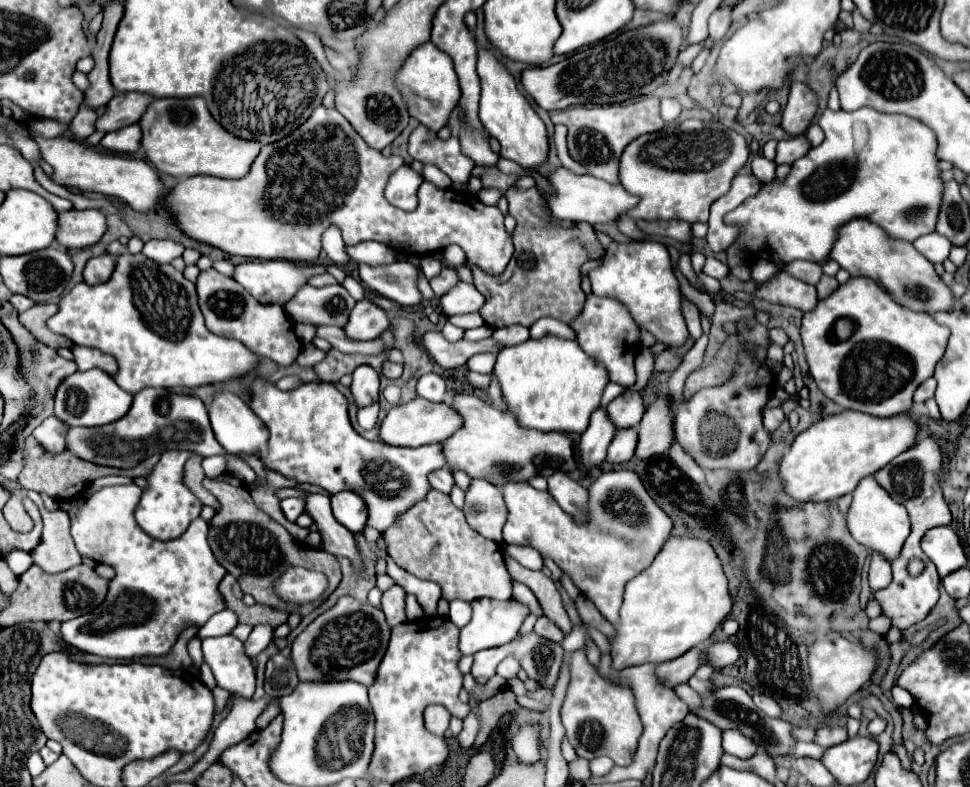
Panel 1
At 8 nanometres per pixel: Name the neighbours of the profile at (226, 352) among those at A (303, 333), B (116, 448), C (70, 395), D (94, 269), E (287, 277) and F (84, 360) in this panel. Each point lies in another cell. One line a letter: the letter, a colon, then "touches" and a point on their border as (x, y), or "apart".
A: apart
B: touches (148, 387)
C: touches (121, 387)
D: touches (105, 281)
E: apart
F: touches (101, 351)

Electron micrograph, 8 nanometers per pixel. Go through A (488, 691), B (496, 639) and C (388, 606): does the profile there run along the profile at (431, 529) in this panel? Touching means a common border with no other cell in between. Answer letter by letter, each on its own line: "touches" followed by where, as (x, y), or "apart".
A: apart
B: touches (490, 598)
C: apart

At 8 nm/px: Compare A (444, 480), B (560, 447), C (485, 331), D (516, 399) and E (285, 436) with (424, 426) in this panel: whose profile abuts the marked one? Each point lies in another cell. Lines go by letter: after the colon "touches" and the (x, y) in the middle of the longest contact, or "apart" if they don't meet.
A: apart
B: touches (459, 415)
C: apart
D: apart
E: touches (407, 446)

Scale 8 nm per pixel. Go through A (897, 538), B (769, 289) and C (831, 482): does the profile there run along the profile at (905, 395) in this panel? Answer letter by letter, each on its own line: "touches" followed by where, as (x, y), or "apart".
A: apart
B: touches (813, 308)
C: touches (875, 415)

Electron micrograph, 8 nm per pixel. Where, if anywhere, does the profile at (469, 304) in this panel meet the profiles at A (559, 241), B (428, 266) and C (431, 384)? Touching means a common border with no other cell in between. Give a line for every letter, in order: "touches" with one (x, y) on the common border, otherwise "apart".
A: touches (481, 295)
B: apart
C: apart

